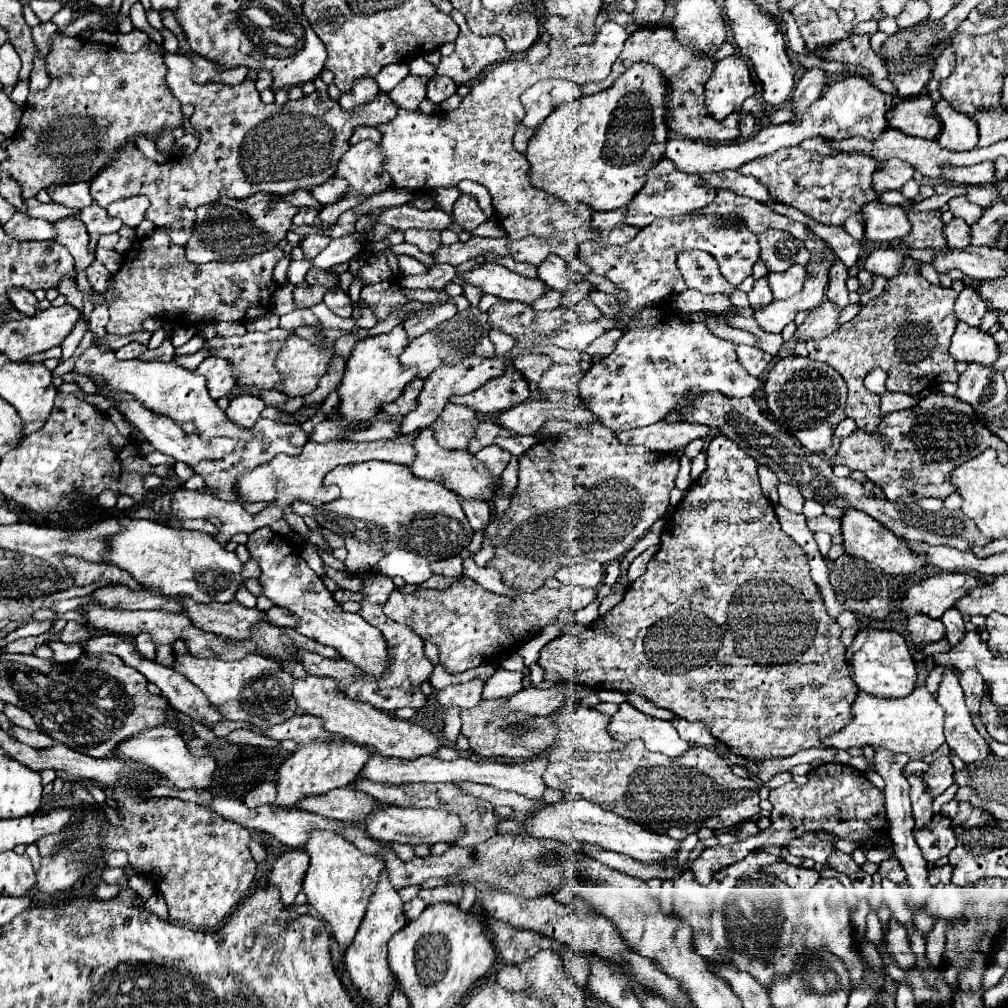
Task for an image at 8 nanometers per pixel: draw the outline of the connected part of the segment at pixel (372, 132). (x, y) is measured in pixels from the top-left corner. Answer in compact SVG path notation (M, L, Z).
M357 126L353 130L353 136L349 138L349 144L357 144L361 140L373 140L373 142L379 144L381 142L381 134L375 128L371 128L371 126Z

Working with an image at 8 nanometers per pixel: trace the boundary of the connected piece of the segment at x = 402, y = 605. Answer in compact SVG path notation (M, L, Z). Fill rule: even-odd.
M461 578L443 592L417 590L401 594L395 590L383 606L383 612L387 618L409 626L423 640L433 642L439 648L441 666L449 674L459 674L483 662L495 662L499 656L511 654L511 648L519 648L533 634L551 624L557 610L551 610L549 602L551 592L547 588L539 588L533 594L519 592L515 598L509 598L481 588L471 578Z

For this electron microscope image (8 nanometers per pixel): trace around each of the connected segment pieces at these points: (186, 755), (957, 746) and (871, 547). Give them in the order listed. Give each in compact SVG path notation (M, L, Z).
M157 726L157 728L149 728L125 742L121 742L115 750L117 756L137 762L137 764L145 764L151 766L153 770L157 770L159 774L163 774L173 786L187 790L187 788L195 788L195 790L207 790L213 786L213 774L215 774L215 758L199 758L193 756L185 744L185 740L181 738L179 730L175 730L173 726Z
M947 670L943 674L937 702L945 708L945 736L949 748L965 764L985 760L991 754L991 748L971 722L971 712L965 706L963 688L959 686L957 674L953 670Z
M847 510L841 518L841 530L843 530L843 546L847 554L853 554L857 558L863 558L867 562L877 564L885 574L889 576L907 576L921 570L927 562L925 556L913 552L907 542L899 536L895 536L891 530L887 530L881 522L871 518L865 512L859 510Z

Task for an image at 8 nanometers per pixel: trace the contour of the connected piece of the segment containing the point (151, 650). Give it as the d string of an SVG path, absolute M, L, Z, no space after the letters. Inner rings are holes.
M141 632L141 636L135 638L135 646L141 652L141 656L145 656L147 660L155 660L155 644L151 636L145 636L145 632Z

